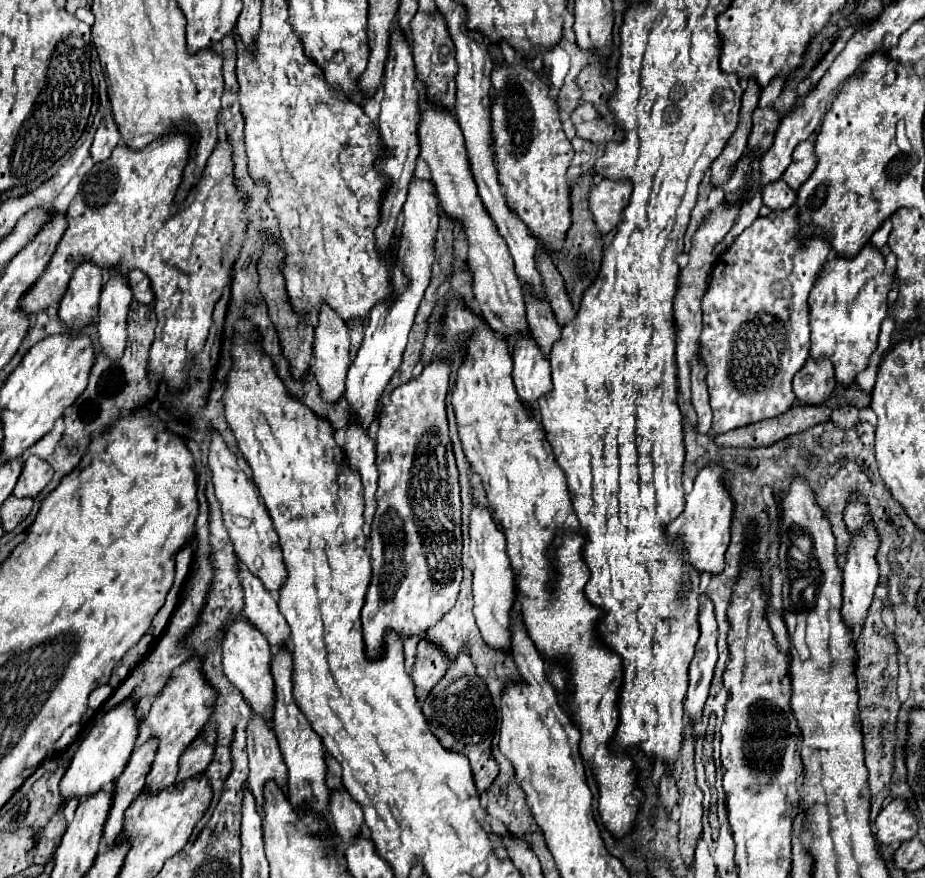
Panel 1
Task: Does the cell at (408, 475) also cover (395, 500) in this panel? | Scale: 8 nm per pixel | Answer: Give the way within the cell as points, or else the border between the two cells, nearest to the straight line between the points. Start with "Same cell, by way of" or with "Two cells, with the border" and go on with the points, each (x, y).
Same cell, by way of (403, 487)

